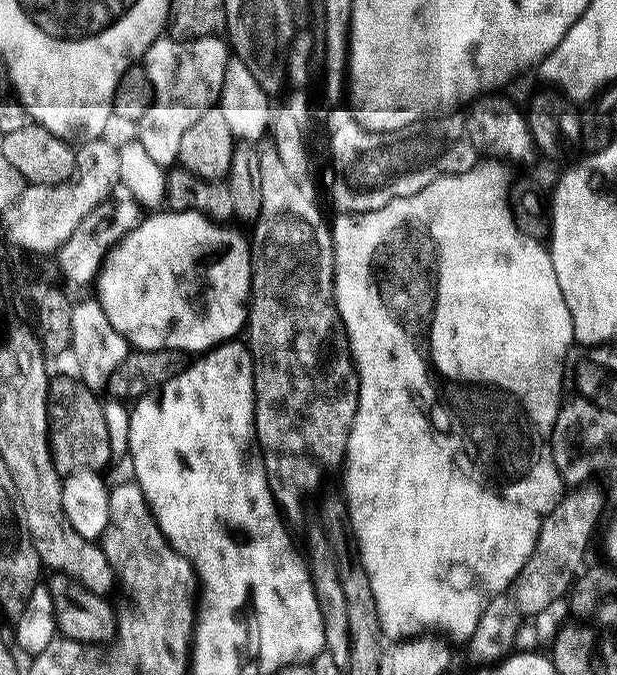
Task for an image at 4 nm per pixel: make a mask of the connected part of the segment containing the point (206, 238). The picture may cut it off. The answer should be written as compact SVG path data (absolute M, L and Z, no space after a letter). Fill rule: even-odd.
M156 210L145 217L135 231L129 233L125 239L111 249L105 257L99 276L94 281L95 299L99 300L102 310L106 310L106 318L110 318L110 326L118 330L128 339L133 349L145 352L146 350L178 350L185 354L203 354L216 347L231 341L241 335L248 319L248 306L252 295L252 246L247 235L244 236L236 228L228 228L227 223L208 219L200 212L173 212L171 210Z

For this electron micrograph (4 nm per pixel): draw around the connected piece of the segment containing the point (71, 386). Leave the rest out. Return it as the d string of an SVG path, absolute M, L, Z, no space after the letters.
M53 375L48 386L48 443L52 446L56 473L61 478L78 470L100 472L114 456L101 398L83 380L72 376Z

